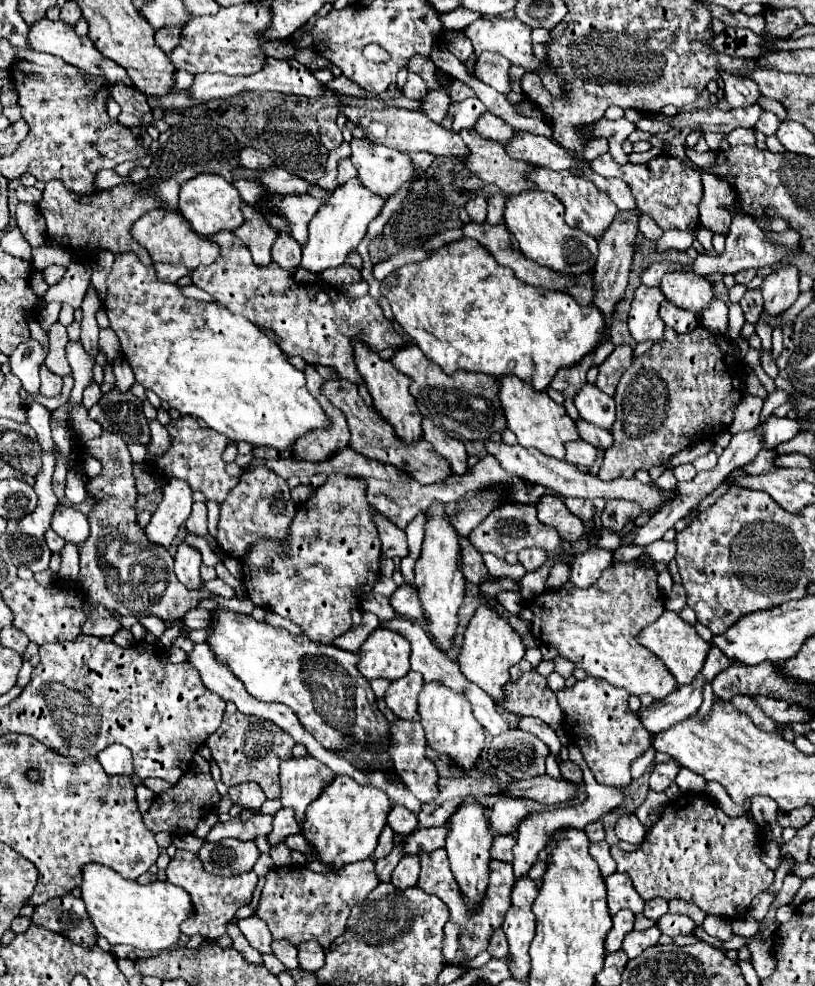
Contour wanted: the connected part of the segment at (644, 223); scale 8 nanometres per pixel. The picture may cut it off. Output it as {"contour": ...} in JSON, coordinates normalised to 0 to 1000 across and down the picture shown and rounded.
{"contour":[[[785,217],[785,221],[783,221],[783,233],[795,243],[807,243],[812,239],[812,231],[807,231],[807,227],[798,219],[793,219],[793,217]]]}

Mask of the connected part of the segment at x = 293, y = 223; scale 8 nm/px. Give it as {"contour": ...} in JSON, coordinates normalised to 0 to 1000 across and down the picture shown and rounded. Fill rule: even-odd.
{"contour":[[[329,197],[321,201],[319,211],[353,223],[358,241],[373,247],[378,243],[380,221],[390,215],[395,205],[398,203],[380,201],[378,197]]]}

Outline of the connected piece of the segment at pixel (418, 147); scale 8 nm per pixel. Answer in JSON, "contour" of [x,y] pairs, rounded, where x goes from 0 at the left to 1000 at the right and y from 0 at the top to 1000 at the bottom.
{"contour":[[[417,108],[417,114],[429,124],[434,124],[437,128],[442,128],[456,144],[486,150],[486,152],[498,154],[498,156],[503,156],[503,154],[528,154],[533,158],[560,158],[560,160],[569,160],[574,156],[572,146],[567,144],[567,140],[560,134],[545,132],[540,126],[528,124],[518,114],[510,114],[510,112],[483,110],[483,108],[474,108],[469,112]]]}

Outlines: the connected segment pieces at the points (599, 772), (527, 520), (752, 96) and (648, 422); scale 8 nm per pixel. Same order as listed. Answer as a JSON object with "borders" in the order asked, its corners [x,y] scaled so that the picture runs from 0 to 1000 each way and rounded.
{"borders":[[[[717,688],[704,698],[692,698],[685,704],[685,714],[692,722],[692,740],[709,755],[729,789],[744,797],[773,795],[773,773],[788,767],[798,755],[798,742],[788,740],[780,724],[771,718],[771,702],[734,688]]],[[[616,511],[611,513],[601,523],[594,525],[589,533],[584,533],[574,548],[584,554],[587,560],[606,562],[611,566],[618,566],[621,560],[636,560],[640,556],[653,556],[660,554],[672,560],[672,564],[685,564],[690,560],[690,546],[685,546],[685,540],[677,538],[675,533],[667,533],[658,525],[658,515],[653,511]]],[[[882,72],[888,81],[888,101],[893,103],[896,110],[910,110],[910,108],[923,108],[933,99],[930,87],[920,83],[918,79],[903,79],[898,75]]],[[[856,331],[847,339],[832,339],[829,335],[817,333],[815,343],[805,347],[793,359],[780,361],[775,371],[763,379],[756,394],[756,426],[751,432],[753,450],[741,460],[741,471],[734,479],[739,487],[753,485],[775,485],[780,477],[798,477],[852,450],[861,438],[883,438],[898,430],[904,410],[910,404],[908,375],[910,367],[903,363],[903,349],[891,343]]]]}

